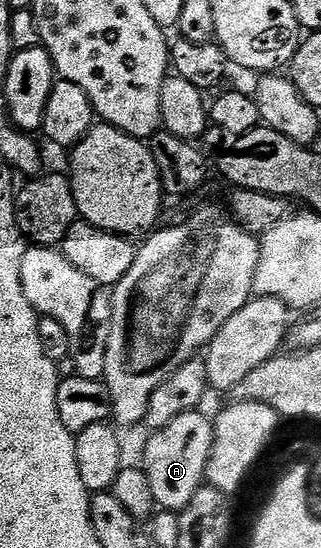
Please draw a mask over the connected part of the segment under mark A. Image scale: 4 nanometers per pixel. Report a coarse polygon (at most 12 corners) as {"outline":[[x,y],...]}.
{"outline":[[180,414],[147,437],[155,505],[181,513],[204,486],[214,421]]}

